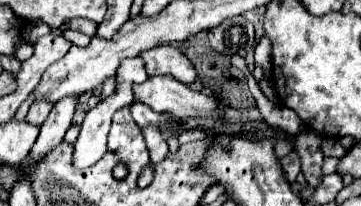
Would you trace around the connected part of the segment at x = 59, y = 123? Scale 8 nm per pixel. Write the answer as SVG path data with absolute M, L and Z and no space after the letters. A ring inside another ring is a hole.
M64 97L64 99L60 99L60 103L56 103L52 107L52 111L50 111L48 119L44 121L44 125L40 127L40 135L30 151L32 161L44 159L44 155L48 155L56 145L62 143L64 133L72 125L74 105L76 105L76 97Z

